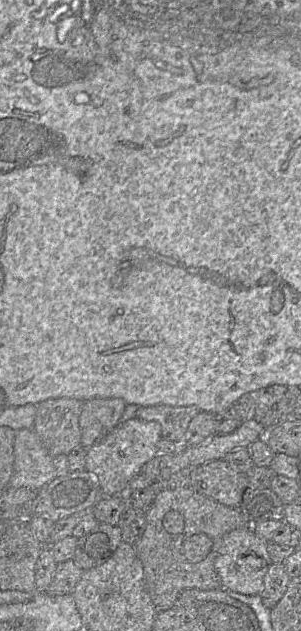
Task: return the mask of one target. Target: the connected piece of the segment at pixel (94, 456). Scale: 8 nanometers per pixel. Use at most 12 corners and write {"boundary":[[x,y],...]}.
{"boundary":[[120,422],[87,448],[103,496],[121,495],[158,454],[161,425]]}

